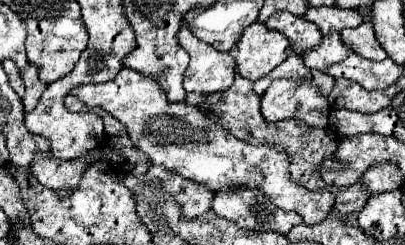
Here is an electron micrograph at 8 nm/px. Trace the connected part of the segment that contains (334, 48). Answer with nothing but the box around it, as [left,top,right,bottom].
[303,33,353,73]

